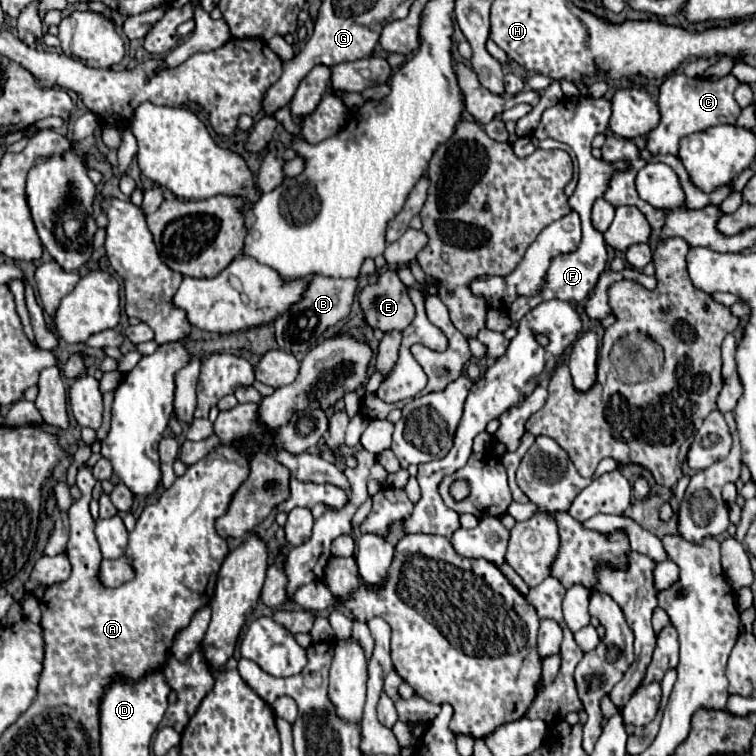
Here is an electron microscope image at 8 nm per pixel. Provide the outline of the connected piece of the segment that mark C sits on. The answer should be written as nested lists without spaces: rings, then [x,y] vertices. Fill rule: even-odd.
[[[673,73],[669,75],[661,89],[659,89],[659,113],[661,113],[661,123],[649,131],[647,135],[647,149],[653,155],[667,155],[667,153],[675,153],[677,155],[677,139],[681,135],[691,135],[697,131],[705,131],[711,125],[733,125],[741,113],[739,105],[733,99],[733,91],[739,87],[739,79],[733,77],[731,73],[717,79],[717,81],[709,81],[709,79],[689,79],[683,73]]]

